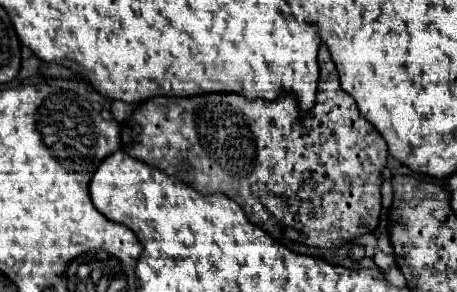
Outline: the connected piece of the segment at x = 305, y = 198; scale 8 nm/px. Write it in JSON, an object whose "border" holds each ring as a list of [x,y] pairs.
{"border":[[[321,43],[321,47],[319,47],[319,67],[321,67],[321,75],[319,75],[319,87],[317,87],[317,95],[315,95],[315,107],[313,109],[309,109],[305,115],[301,113],[301,109],[299,109],[299,105],[297,105],[297,99],[293,97],[293,95],[283,95],[283,97],[279,97],[277,101],[263,101],[263,99],[255,99],[255,101],[249,101],[247,97],[243,97],[243,95],[239,95],[239,93],[203,93],[203,95],[193,95],[193,97],[165,97],[165,95],[161,95],[161,97],[153,97],[153,99],[147,99],[147,101],[143,101],[135,111],[133,111],[133,115],[121,125],[121,141],[123,141],[123,151],[125,153],[129,153],[131,157],[135,157],[135,159],[141,159],[141,161],[145,161],[147,165],[153,165],[153,167],[159,167],[161,171],[165,171],[167,175],[171,175],[171,173],[175,173],[183,163],[189,163],[189,177],[183,177],[183,179],[187,179],[189,183],[193,183],[193,187],[195,189],[199,189],[201,193],[205,193],[205,195],[209,195],[209,193],[225,193],[227,197],[231,197],[233,201],[237,201],[239,205],[241,205],[241,209],[245,211],[245,215],[247,215],[247,219],[253,223],[253,225],[259,225],[259,227],[263,227],[265,229],[265,233],[267,235],[271,235],[275,241],[279,241],[279,243],[283,243],[283,245],[291,245],[291,243],[303,243],[303,245],[311,245],[311,247],[325,247],[325,249],[329,249],[329,247],[341,247],[341,245],[345,245],[345,243],[349,243],[349,241],[353,241],[353,239],[357,239],[357,237],[361,237],[361,235],[365,235],[365,233],[373,233],[375,229],[377,229],[377,221],[379,221],[379,213],[381,213],[381,183],[383,183],[383,177],[381,177],[381,171],[385,169],[385,165],[387,165],[387,143],[385,143],[385,139],[377,133],[377,129],[369,123],[369,121],[365,121],[363,117],[361,117],[361,113],[359,113],[359,109],[357,109],[357,103],[353,101],[353,97],[349,97],[343,89],[341,89],[341,85],[339,85],[339,75],[335,75],[335,63],[331,61],[331,53],[329,53],[329,49],[325,47],[325,43]]]}

